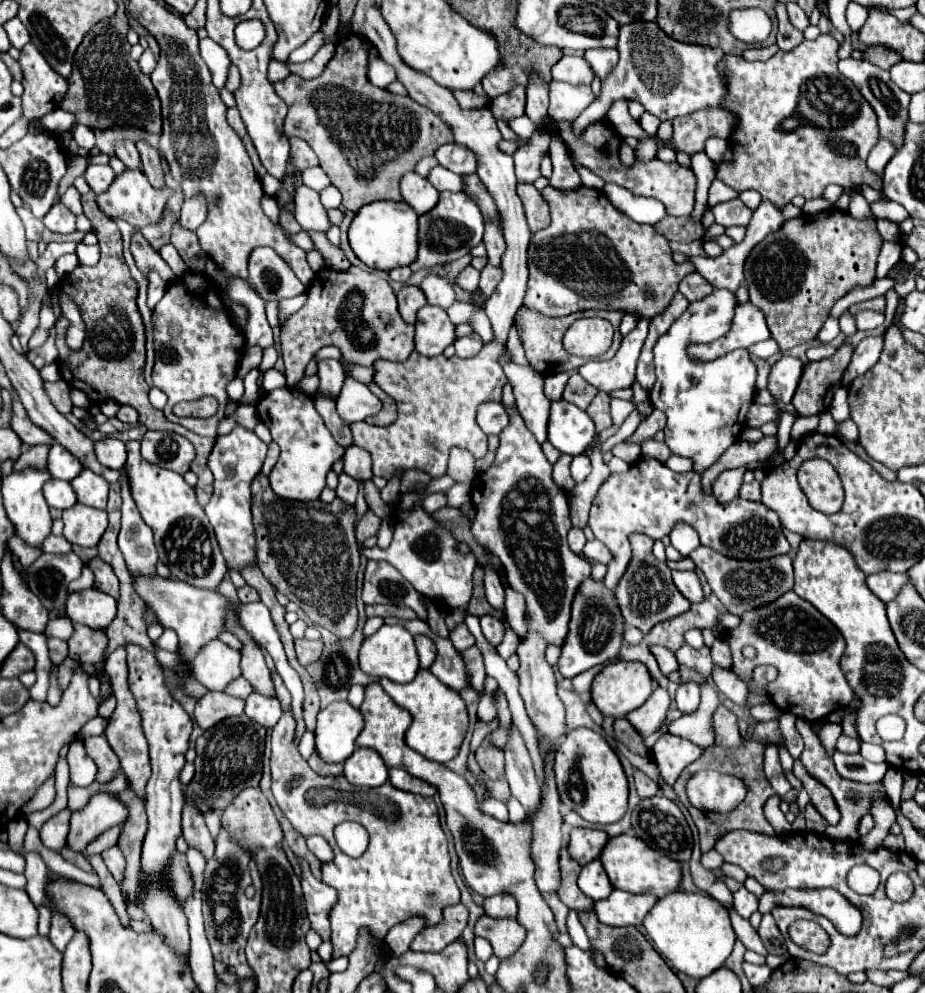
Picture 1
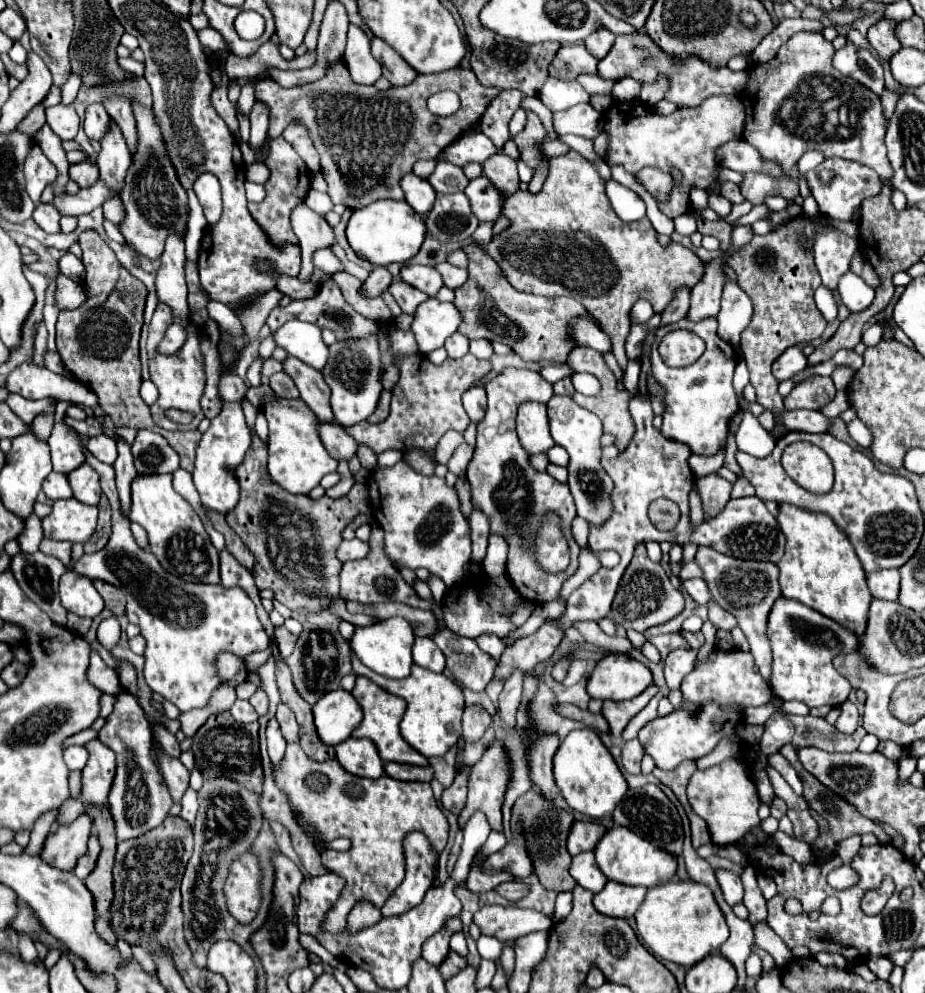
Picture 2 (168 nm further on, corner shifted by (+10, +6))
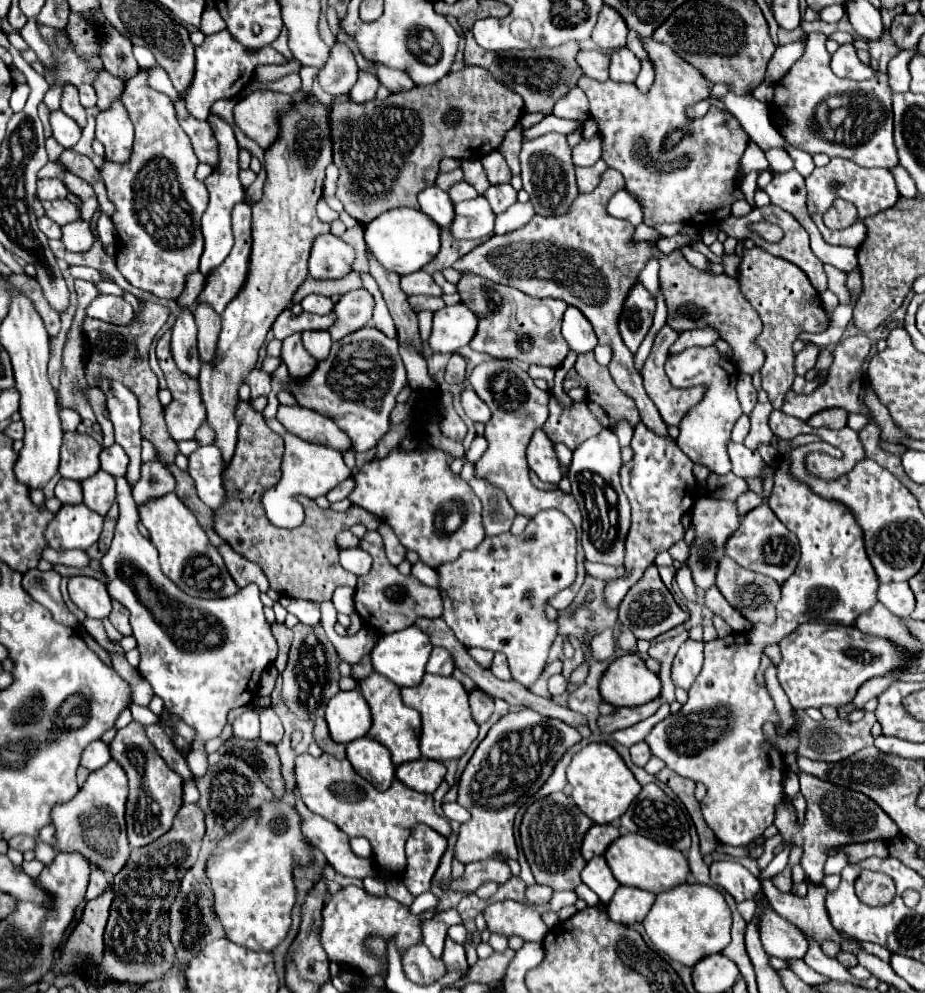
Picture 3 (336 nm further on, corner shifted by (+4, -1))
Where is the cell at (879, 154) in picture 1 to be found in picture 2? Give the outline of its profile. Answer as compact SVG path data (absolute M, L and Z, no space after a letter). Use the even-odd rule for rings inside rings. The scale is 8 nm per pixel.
M887 87L883 89L883 93L881 93L881 101L883 101L883 109L885 109L885 115L887 115L887 119L893 115L893 109L895 109L895 103L897 103L897 93L895 91L889 91Z

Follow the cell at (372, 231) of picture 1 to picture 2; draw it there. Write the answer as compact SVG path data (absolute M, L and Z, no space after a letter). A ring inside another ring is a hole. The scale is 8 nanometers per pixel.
M383 199L359 211L353 211L347 225L349 245L361 259L373 263L375 267L389 263L403 265L407 259L415 257L417 251L421 249L425 233L427 233L425 219L419 213L415 213L407 201L393 201L393 199Z

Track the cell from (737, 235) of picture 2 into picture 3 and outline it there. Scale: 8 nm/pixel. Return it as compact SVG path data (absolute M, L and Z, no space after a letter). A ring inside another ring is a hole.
M695 328L695 330L687 330L687 332L681 332L681 336L669 348L669 352L675 354L675 352L681 352L683 348L689 348L689 346L711 346L719 338L721 336L719 336L719 332L715 332L715 328Z

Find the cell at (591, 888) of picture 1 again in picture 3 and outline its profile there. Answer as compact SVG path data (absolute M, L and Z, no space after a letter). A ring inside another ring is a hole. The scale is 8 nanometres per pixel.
M595 856L587 862L587 866L581 872L581 880L599 896L603 904L607 904L619 888L619 882L613 878L603 856Z

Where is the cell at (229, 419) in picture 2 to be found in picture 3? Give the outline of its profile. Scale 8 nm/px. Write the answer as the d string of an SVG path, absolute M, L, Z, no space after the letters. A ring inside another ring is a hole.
M215 444L201 446L189 456L189 476L195 480L199 498L213 510L219 508L223 500L227 500L227 490L223 488L223 472L225 460Z

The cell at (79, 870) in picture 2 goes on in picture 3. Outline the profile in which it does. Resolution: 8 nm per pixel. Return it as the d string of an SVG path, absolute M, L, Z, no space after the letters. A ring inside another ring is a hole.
M95 866L93 872L91 872L91 878L89 878L89 888L87 888L87 896L85 898L91 900L91 898L103 894L105 888L107 888L107 878L105 878L103 870L99 866Z

